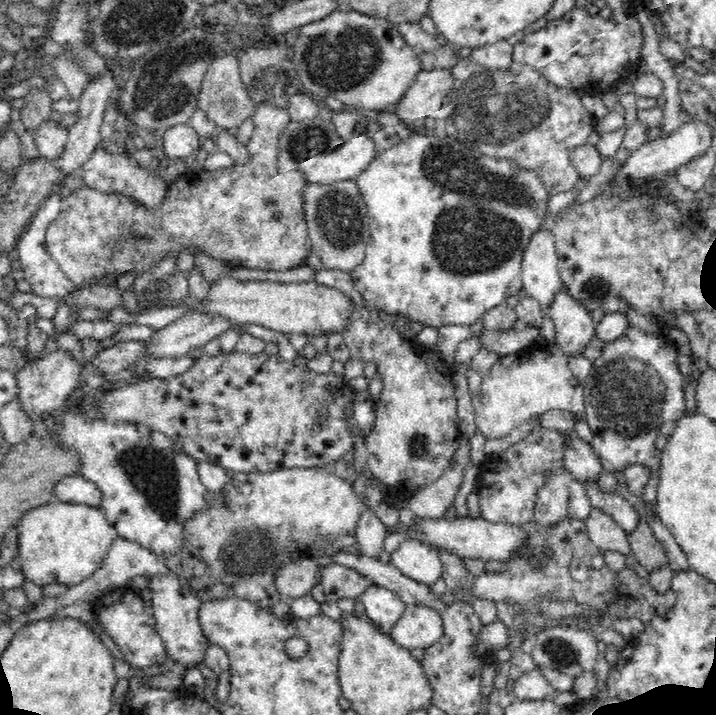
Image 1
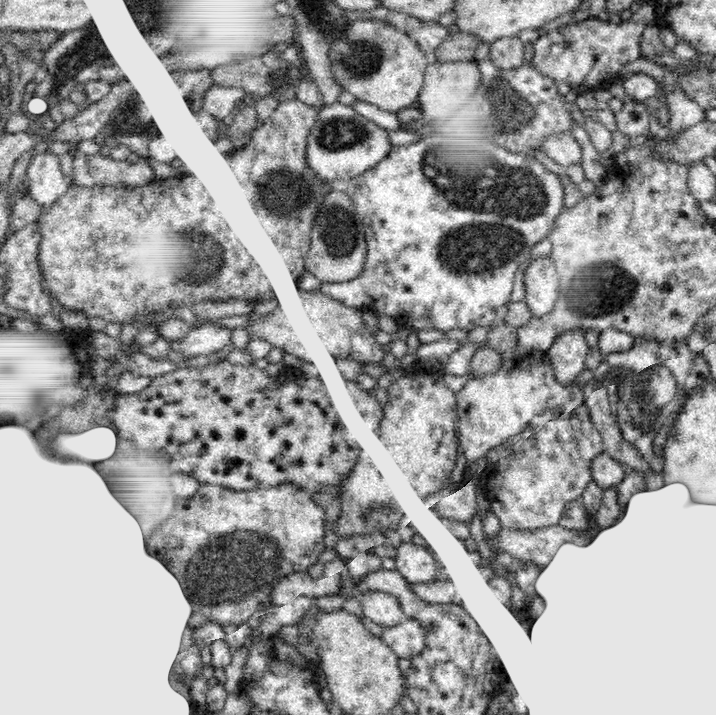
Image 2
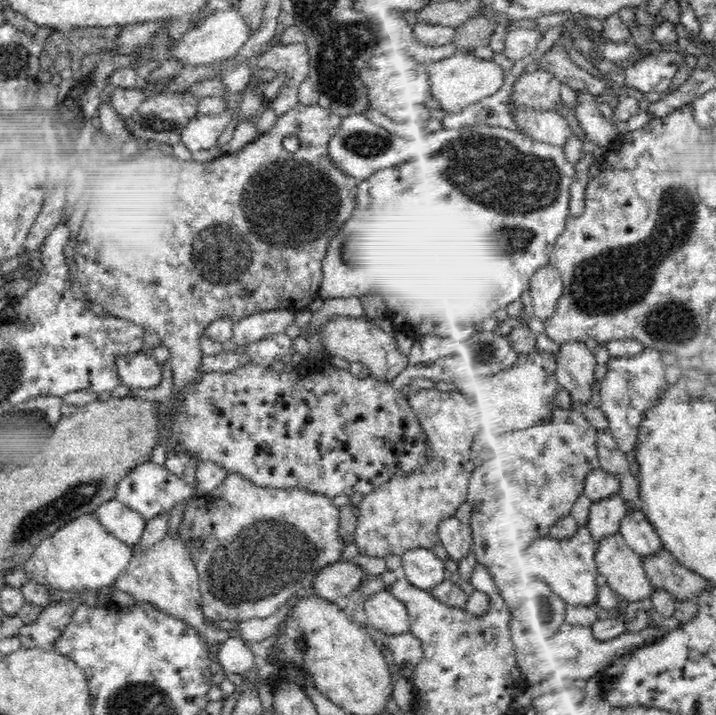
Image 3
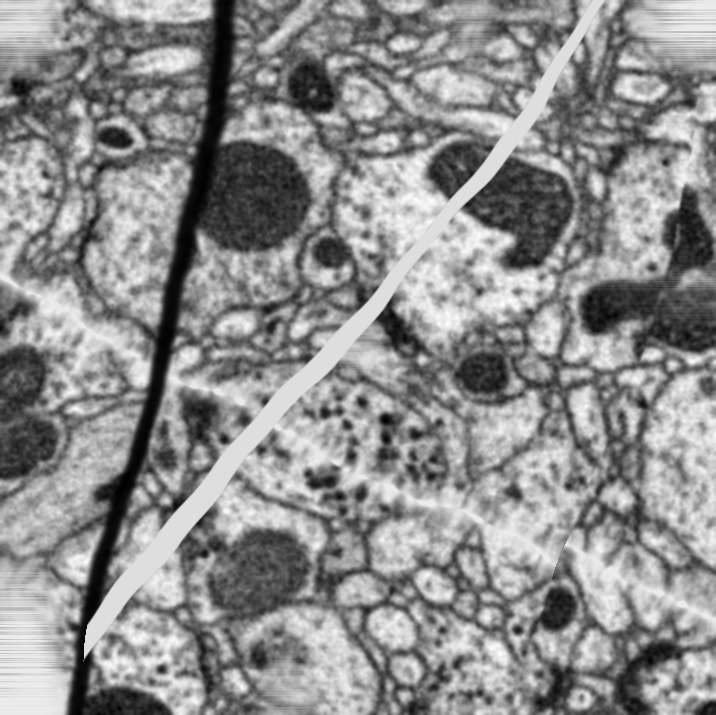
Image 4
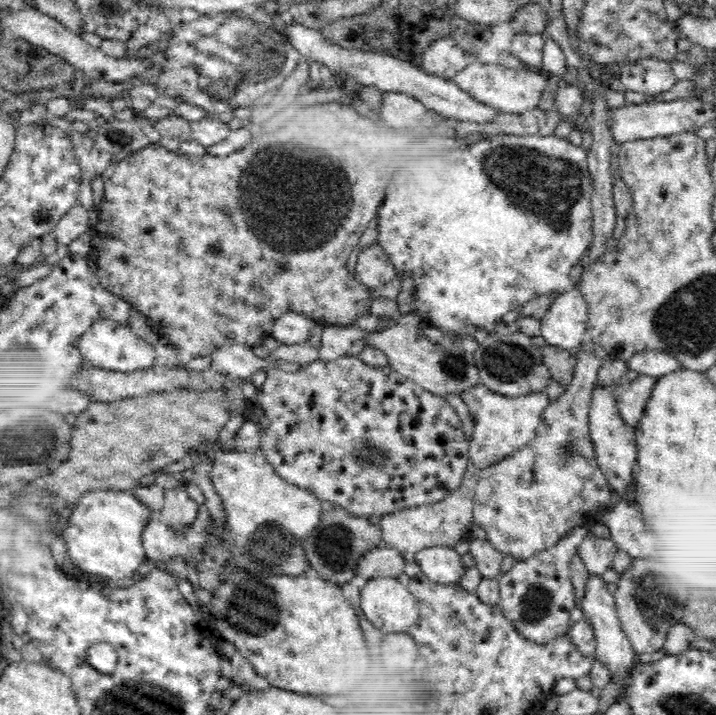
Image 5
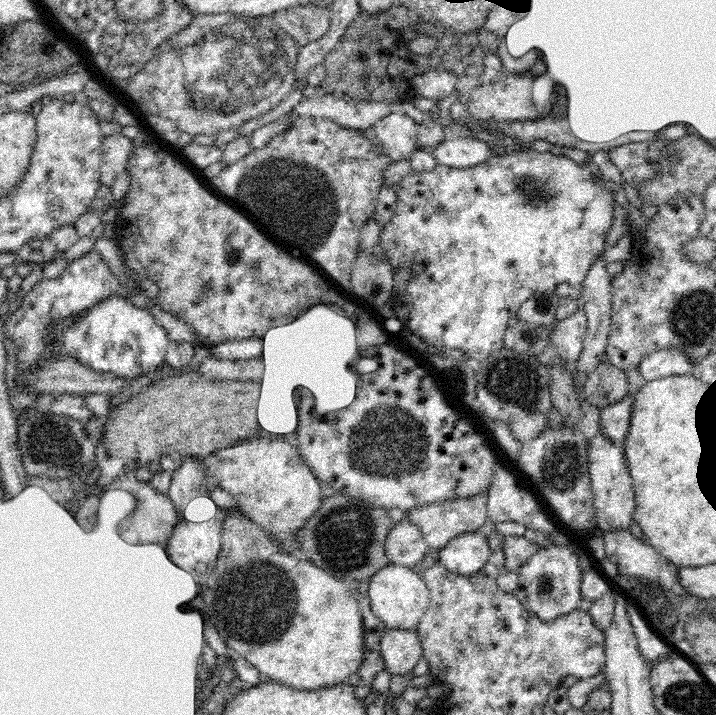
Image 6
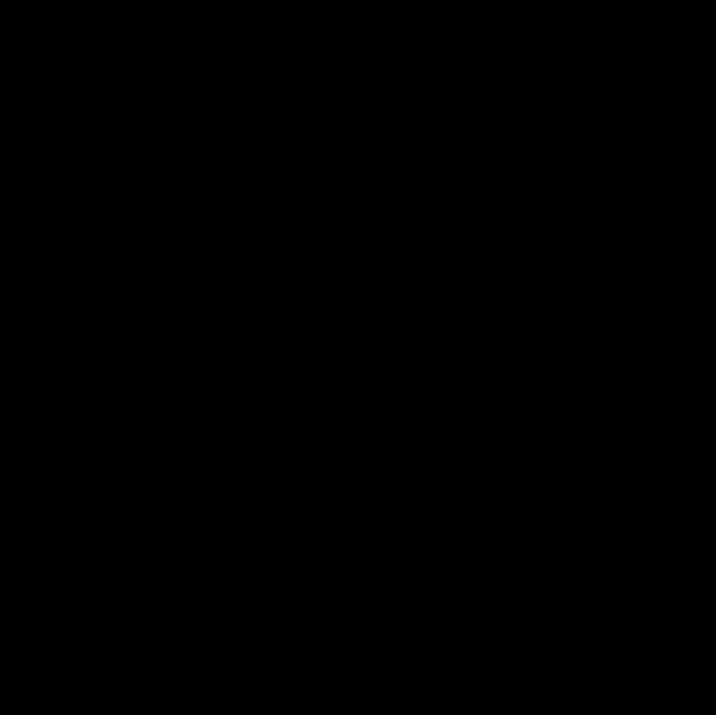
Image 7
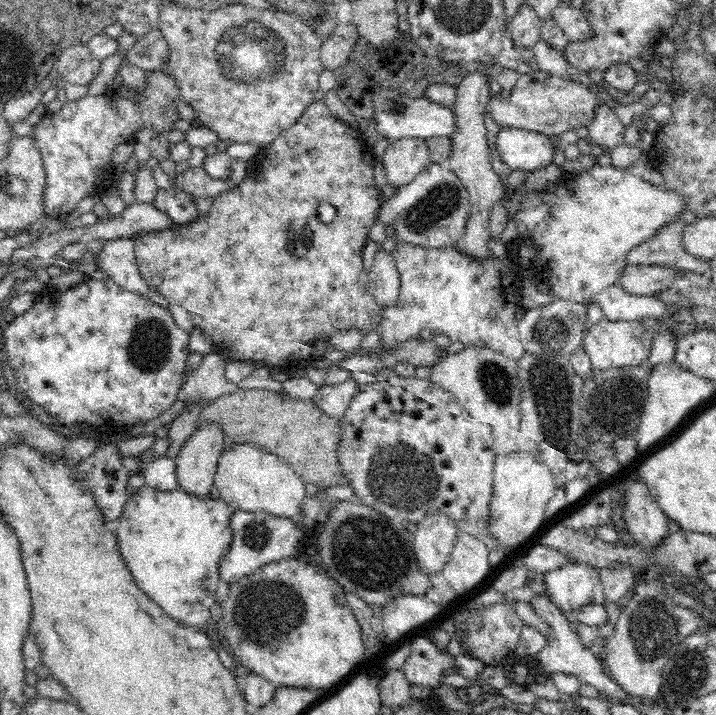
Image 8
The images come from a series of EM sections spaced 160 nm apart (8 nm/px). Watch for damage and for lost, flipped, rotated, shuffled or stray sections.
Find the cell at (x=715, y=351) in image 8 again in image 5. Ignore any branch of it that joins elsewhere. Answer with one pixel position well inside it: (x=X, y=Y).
(x=657, y=364)

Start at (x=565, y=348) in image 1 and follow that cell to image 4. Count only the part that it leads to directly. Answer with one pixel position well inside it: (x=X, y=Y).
(x=582, y=401)

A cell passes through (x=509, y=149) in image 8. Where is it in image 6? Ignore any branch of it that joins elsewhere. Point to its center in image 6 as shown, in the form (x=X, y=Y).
(x=465, y=152)

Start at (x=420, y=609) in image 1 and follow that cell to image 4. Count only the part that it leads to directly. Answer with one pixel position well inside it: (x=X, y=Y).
(x=408, y=669)

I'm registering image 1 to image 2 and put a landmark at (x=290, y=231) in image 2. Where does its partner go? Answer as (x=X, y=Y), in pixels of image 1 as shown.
(x=301, y=227)

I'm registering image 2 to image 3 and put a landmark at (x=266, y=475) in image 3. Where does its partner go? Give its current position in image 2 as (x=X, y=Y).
(x=247, y=478)

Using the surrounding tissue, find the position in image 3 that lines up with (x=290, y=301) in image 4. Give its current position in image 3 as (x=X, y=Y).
(x=329, y=308)

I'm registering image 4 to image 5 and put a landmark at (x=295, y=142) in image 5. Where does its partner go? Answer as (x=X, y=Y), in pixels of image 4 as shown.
(x=251, y=140)

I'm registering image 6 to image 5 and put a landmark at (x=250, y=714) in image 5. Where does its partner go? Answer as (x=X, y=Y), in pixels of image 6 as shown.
(x=252, y=712)

